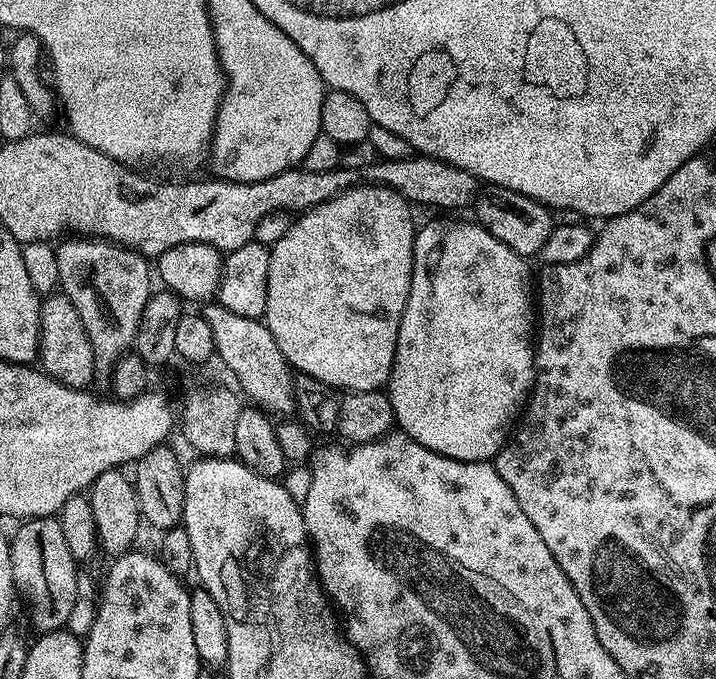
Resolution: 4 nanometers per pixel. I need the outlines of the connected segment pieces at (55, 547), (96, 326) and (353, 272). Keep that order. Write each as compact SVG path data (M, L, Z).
M37 516L23 521L16 533L11 533L8 549L12 563L15 591L28 607L28 620L37 633L58 632L67 625L75 600L77 561L72 559L70 546L62 534L59 519Z
M72 238L69 241L69 244L61 243L56 248L58 270L60 271L58 288L74 306L74 310L78 310L78 318L82 318L86 338L90 338L90 350L94 350L95 379L108 382L113 379L117 362L135 345L142 310L154 291L150 264L139 252L133 252L130 248L122 248L104 240Z
M359 183L354 188L347 188L342 194L309 208L307 212L297 215L292 221L290 230L278 238L278 242L270 248L270 274L266 290L266 310L263 321L268 325L270 334L274 334L274 342L278 342L278 350L286 358L286 362L301 376L309 376L334 390L345 392L375 392L383 389L392 373L392 363L396 353L398 326L402 314L406 310L406 302L410 294L412 281L412 255L416 249L417 225L412 225L413 205L405 200L402 194L388 188L385 184Z

